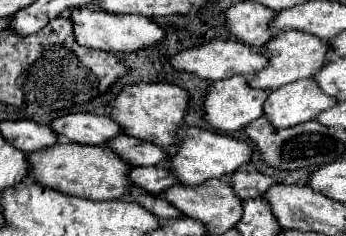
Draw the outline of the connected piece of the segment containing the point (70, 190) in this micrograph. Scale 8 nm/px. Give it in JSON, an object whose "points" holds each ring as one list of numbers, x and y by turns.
{"points":[[58,143,54,147,30,153,28,161,32,165,30,177,34,181,68,195,78,195,96,201,114,201,126,197,132,189,132,181,128,179,128,173,130,169,134,169,134,165,122,161,112,149,104,145]]}

